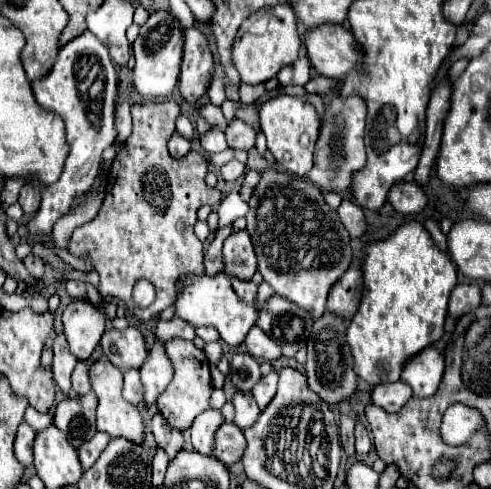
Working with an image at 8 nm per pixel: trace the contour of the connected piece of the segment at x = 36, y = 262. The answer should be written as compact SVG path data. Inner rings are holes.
M27 255L27 257L23 259L23 263L25 263L27 271L31 273L31 277L35 277L35 279L41 279L41 277L43 277L43 273L45 273L45 263L43 263L39 257Z

